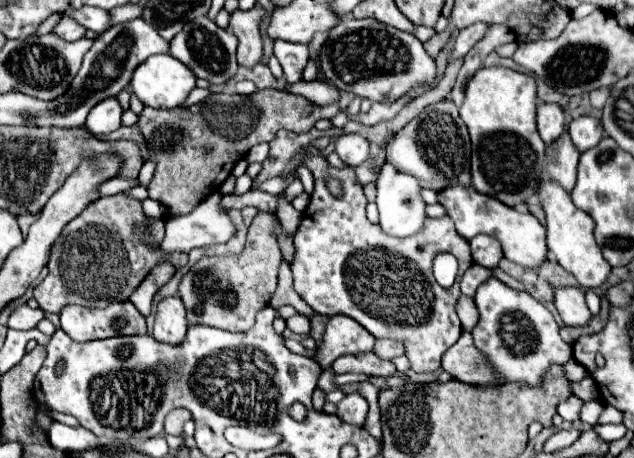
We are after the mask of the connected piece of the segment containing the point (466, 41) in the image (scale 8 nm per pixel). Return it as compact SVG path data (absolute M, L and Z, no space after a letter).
M472 24L472 26L460 30L450 60L460 58L460 56L466 56L466 52L468 52L468 50L478 42L478 40L484 38L484 34L488 32L488 28L490 28L490 24Z

